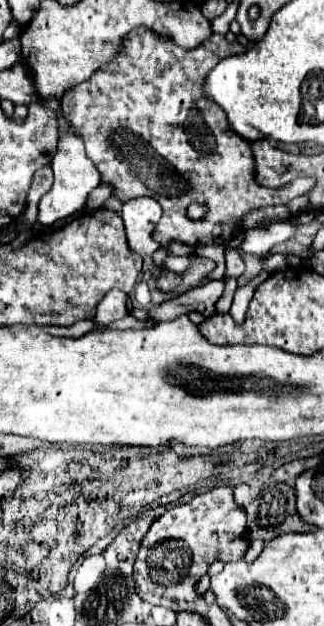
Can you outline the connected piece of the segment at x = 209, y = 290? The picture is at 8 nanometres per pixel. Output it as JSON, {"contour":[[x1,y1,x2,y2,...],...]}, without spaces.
{"contour":[[213,280,197,290,189,290,173,300,167,300,161,306,153,306,151,318,163,322,163,320,175,320,189,312,199,312,205,318,209,318,211,314,215,314,215,302,221,298,221,294,223,294,223,280]]}

